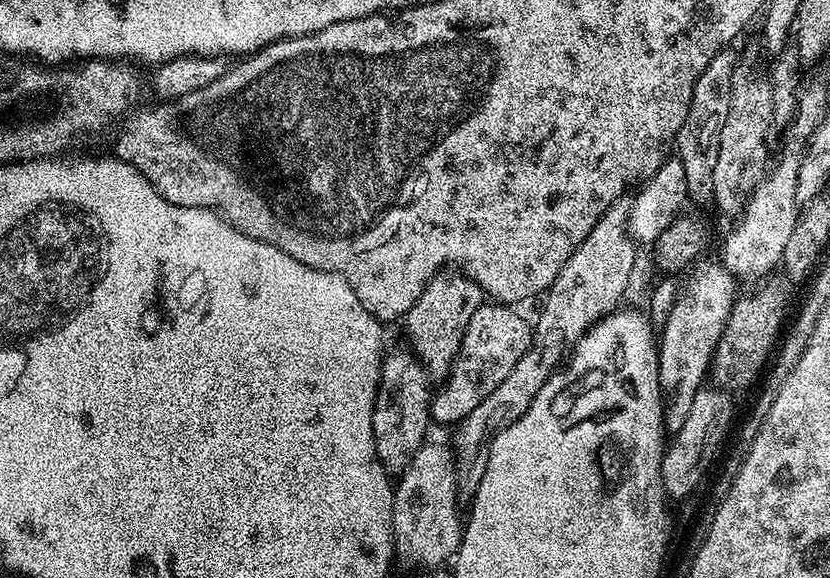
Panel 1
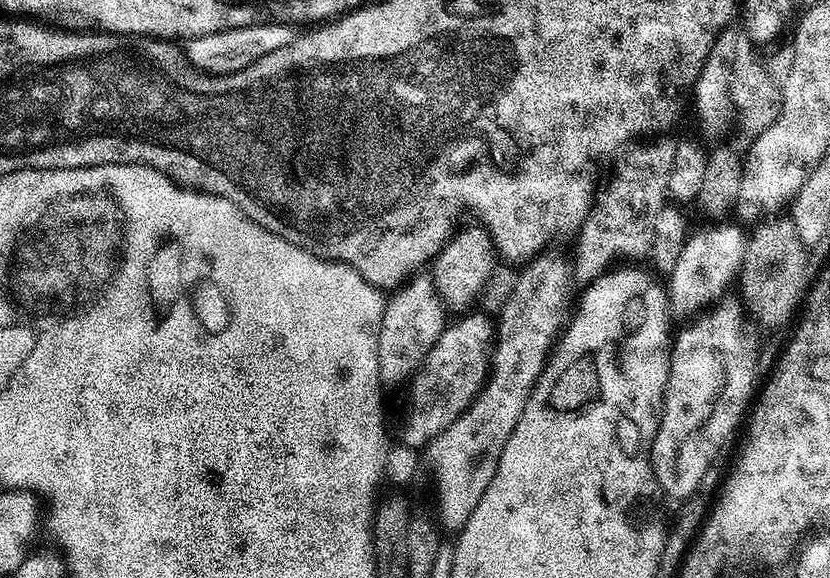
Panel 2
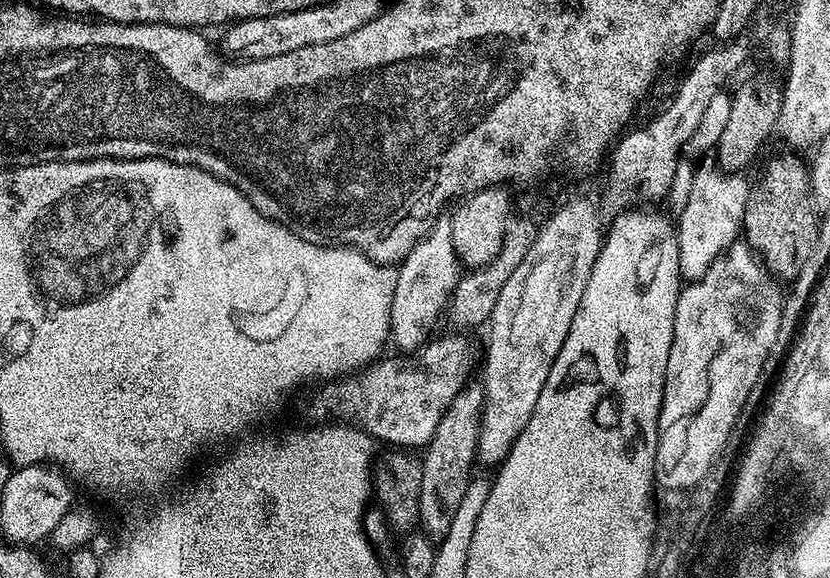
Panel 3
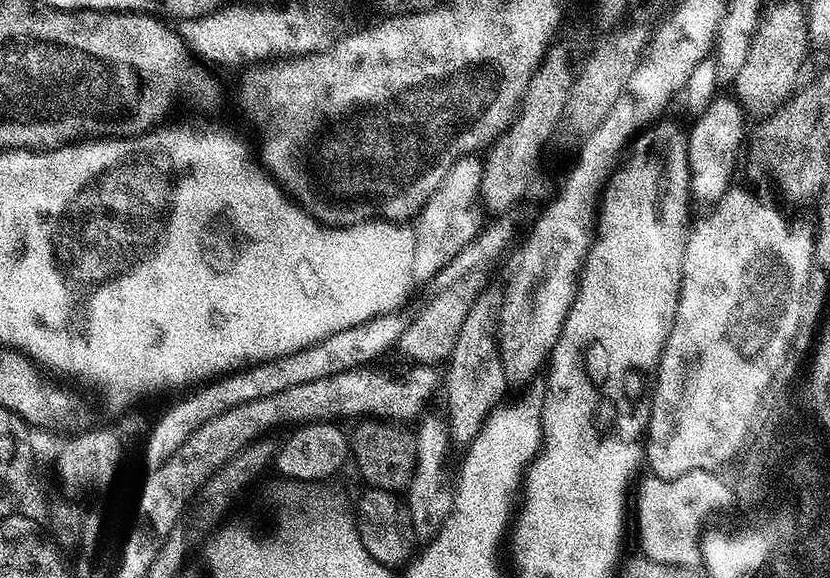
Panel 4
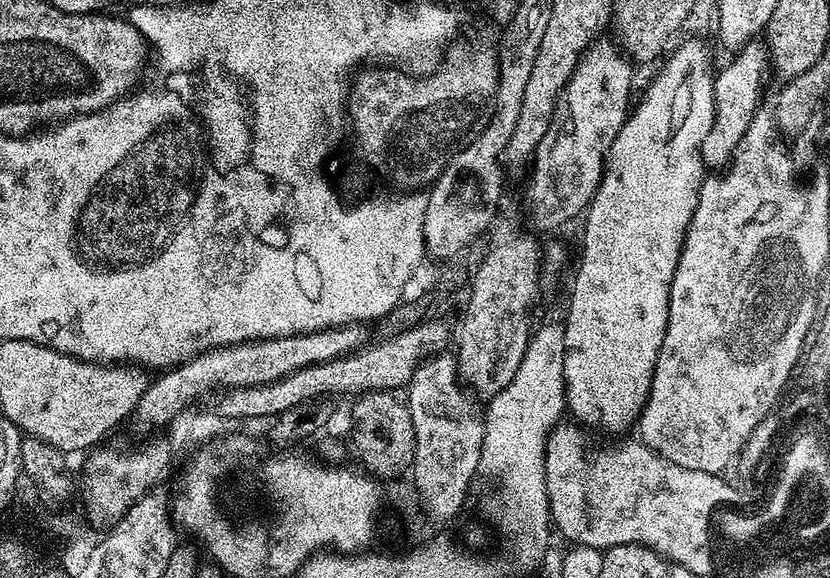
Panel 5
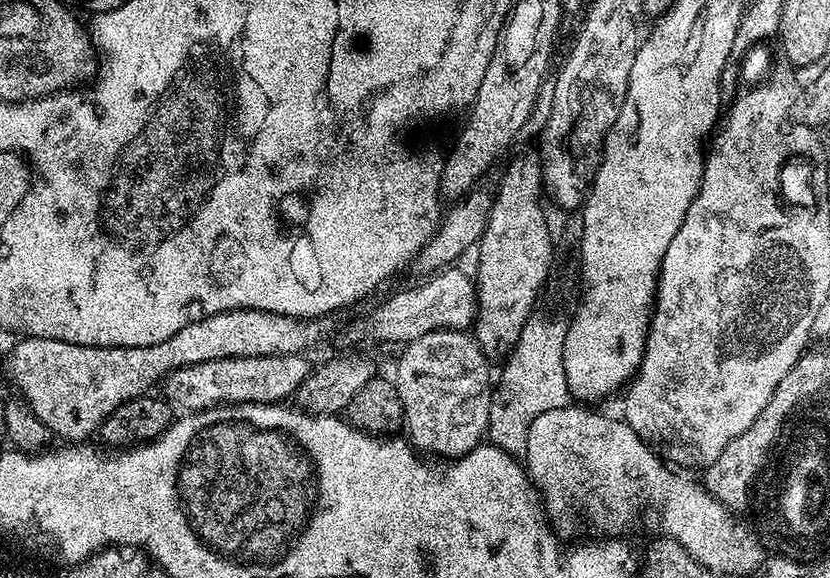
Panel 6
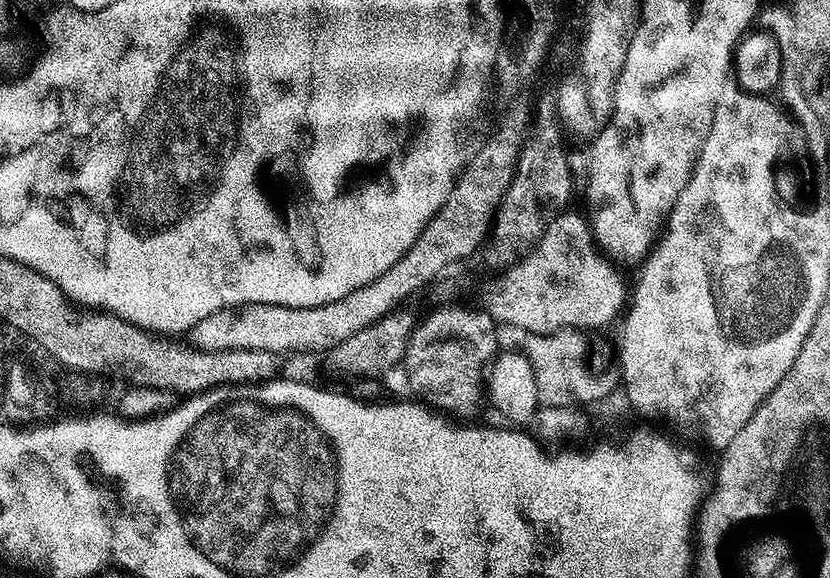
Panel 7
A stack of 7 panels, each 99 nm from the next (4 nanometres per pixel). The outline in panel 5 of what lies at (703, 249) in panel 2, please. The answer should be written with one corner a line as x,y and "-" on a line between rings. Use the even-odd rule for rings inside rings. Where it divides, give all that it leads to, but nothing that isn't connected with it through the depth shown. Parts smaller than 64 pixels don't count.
757,38
744,44
740,51
731,57
732,61
724,69
715,73
712,85
714,86
714,126
710,126
710,134
700,147
700,157
705,165
712,170
720,170
732,159
732,151
742,142
742,134
746,134
746,126
754,118
758,110
756,104
756,87
764,76
764,71
769,71
770,57
768,45
763,39

